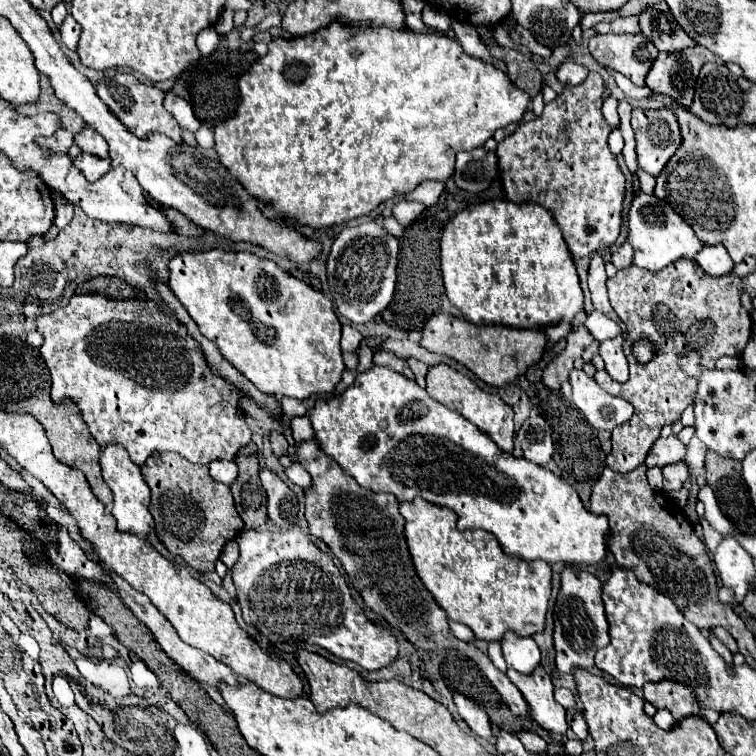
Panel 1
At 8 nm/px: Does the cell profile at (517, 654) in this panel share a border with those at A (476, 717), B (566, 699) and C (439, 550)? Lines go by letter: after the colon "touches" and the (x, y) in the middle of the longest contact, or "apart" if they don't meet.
A: apart
B: apart
C: touches (514, 634)

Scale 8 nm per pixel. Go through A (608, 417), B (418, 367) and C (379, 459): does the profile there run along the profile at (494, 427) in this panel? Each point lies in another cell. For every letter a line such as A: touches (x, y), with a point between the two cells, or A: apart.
A: apart
B: touches (425, 376)
C: touches (467, 420)

